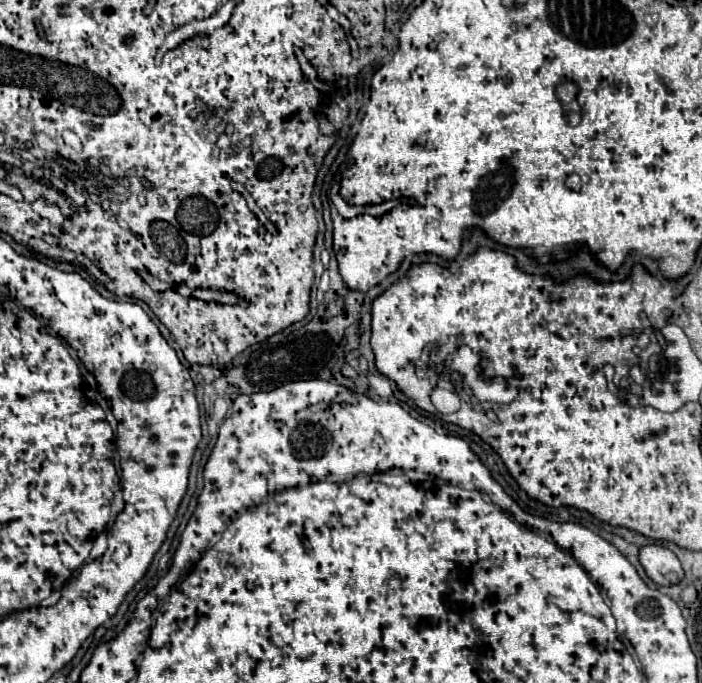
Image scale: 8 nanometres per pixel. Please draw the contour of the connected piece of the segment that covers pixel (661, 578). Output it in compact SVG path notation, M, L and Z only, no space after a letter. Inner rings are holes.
M645 545L639 551L639 563L643 565L647 577L657 585L669 585L667 575L675 573L677 579L683 579L683 569L673 551L663 545Z

